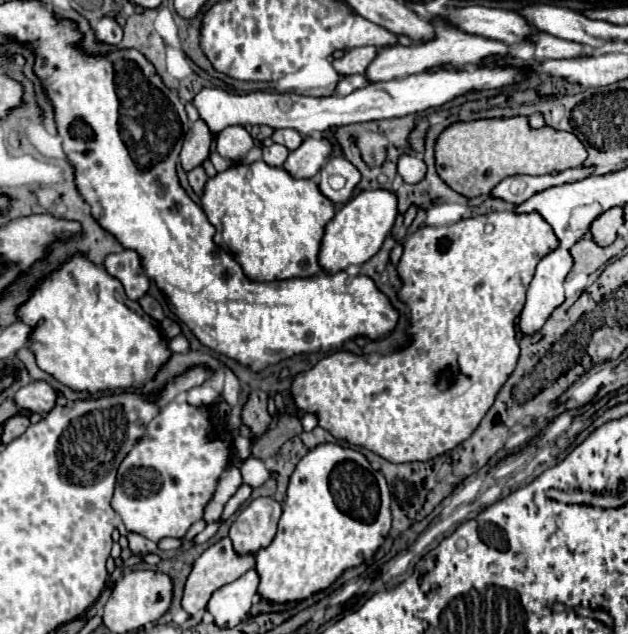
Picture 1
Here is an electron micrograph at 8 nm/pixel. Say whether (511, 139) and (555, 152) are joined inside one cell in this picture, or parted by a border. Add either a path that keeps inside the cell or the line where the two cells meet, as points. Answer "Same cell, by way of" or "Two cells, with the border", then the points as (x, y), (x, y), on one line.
Same cell, by way of (533, 143)

